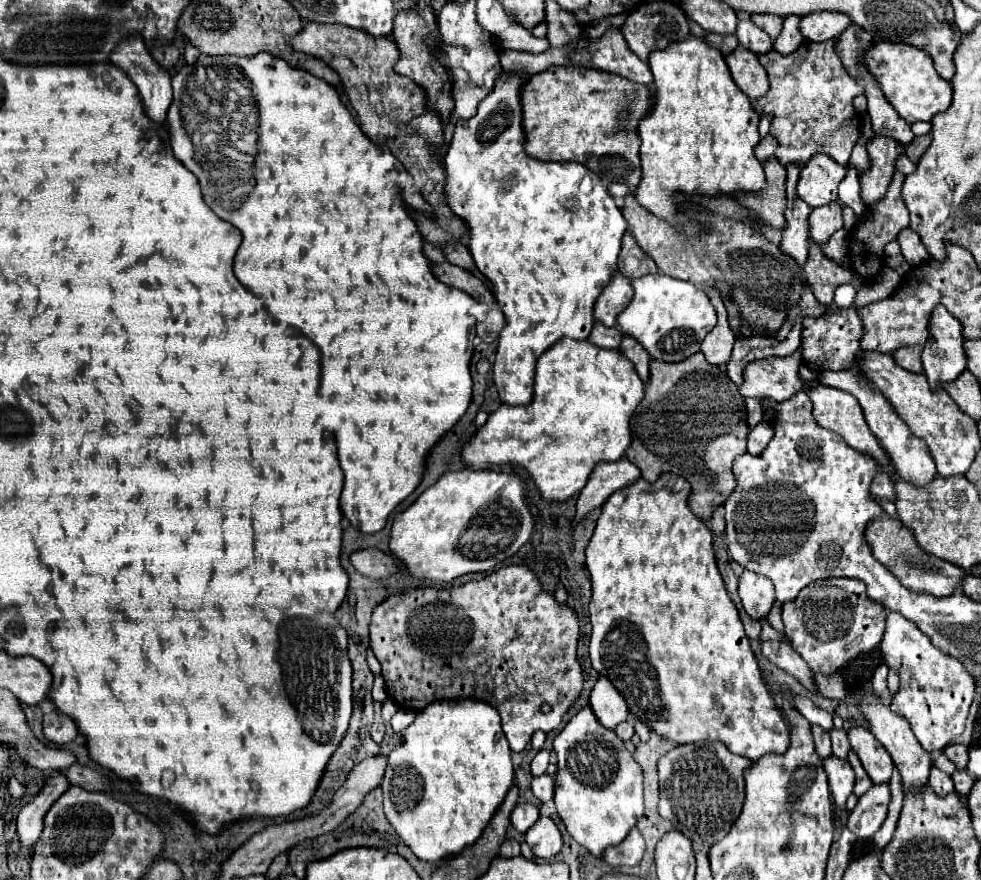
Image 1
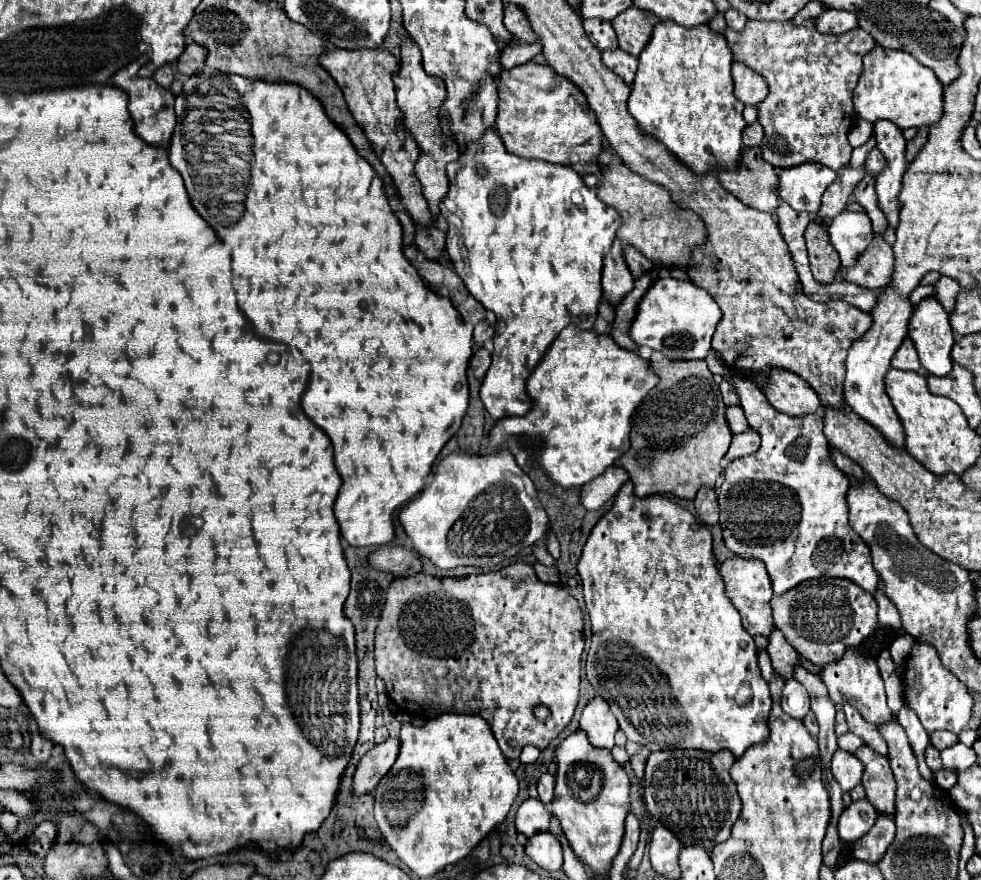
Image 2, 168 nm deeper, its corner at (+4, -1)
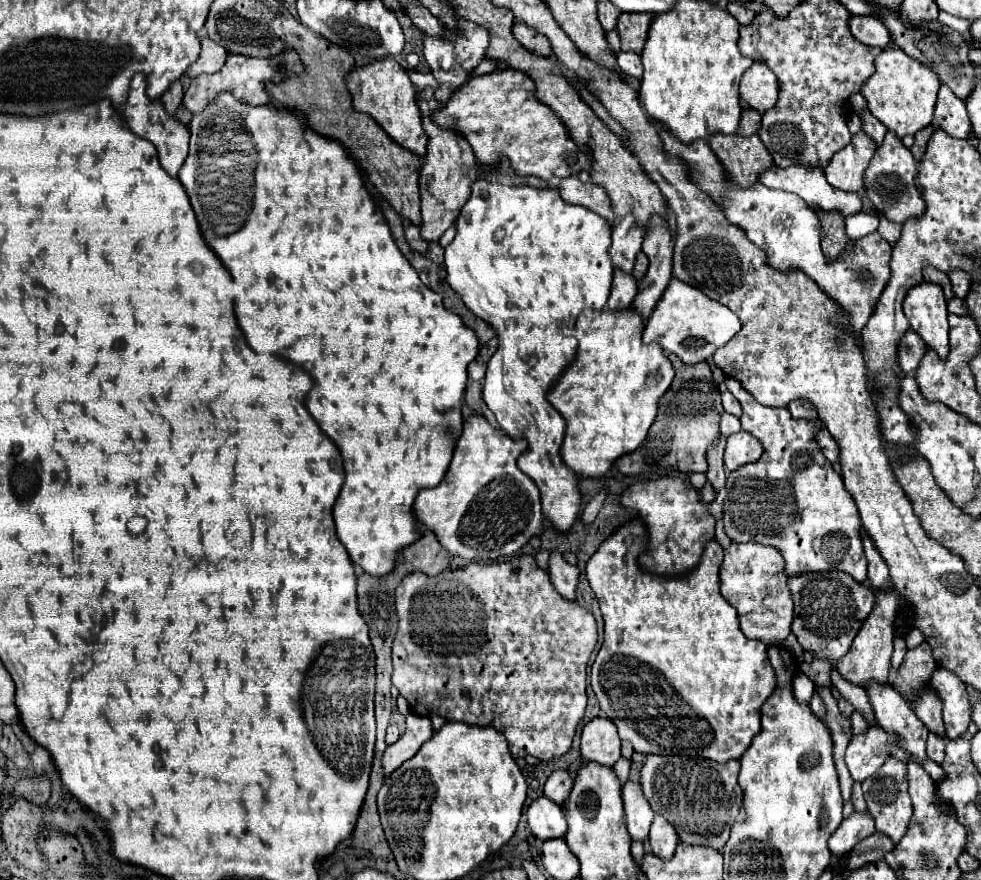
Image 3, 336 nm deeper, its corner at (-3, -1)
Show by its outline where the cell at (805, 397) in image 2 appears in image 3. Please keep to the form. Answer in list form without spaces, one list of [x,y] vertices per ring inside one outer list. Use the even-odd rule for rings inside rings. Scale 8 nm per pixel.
[[[794,399],[792,403],[788,403],[788,411],[792,413],[794,419],[816,419],[816,407],[812,407],[812,403],[808,403],[806,399]]]

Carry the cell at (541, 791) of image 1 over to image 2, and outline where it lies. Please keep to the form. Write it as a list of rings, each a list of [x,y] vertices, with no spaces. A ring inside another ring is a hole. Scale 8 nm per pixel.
[[[543,773],[537,781],[537,793],[539,793],[539,799],[549,805],[551,799],[553,799],[553,789],[555,789],[555,777],[551,773]]]

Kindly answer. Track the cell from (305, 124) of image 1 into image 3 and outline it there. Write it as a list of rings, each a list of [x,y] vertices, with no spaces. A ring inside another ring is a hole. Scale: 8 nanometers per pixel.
[[[230,91],[218,95],[218,113],[204,109],[200,111],[200,115],[192,115],[188,127],[190,153],[184,161],[184,167],[178,171],[178,179],[190,197],[206,243],[232,273],[234,281],[248,291],[248,295],[238,295],[236,299],[238,325],[244,331],[248,345],[256,353],[280,355],[296,365],[302,365],[302,369],[308,371],[310,381],[306,387],[304,405],[316,419],[320,429],[336,443],[344,459],[346,481],[334,505],[338,539],[344,543],[350,559],[356,561],[366,573],[386,575],[396,563],[398,549],[404,549],[418,537],[418,533],[414,531],[416,523],[412,513],[412,503],[418,491],[426,487],[436,487],[450,465],[452,451],[464,423],[462,395],[468,381],[468,363],[478,355],[478,335],[476,331],[466,327],[458,315],[444,309],[442,297],[420,281],[410,261],[394,243],[388,221],[384,219],[380,207],[376,207],[376,199],[372,199],[368,191],[366,177],[360,175],[360,167],[356,167],[356,163],[352,163],[352,159],[344,155],[344,147],[340,147],[336,141],[312,135],[312,131],[304,127],[304,119],[296,119],[296,115],[284,111],[284,107],[276,107],[274,103],[268,103],[268,107],[248,107],[248,103],[240,103]]]

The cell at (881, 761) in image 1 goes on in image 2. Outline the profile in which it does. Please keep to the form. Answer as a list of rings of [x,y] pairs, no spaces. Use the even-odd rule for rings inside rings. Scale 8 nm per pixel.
[[[869,745],[859,747],[855,755],[865,763],[863,787],[867,793],[867,801],[877,809],[879,815],[893,817],[895,815],[895,779],[893,779],[887,757],[879,755]]]

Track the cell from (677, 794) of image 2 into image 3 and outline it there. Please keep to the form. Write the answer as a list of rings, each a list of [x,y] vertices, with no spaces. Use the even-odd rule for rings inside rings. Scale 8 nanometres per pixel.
[[[648,755],[640,783],[654,813],[674,825],[682,843],[722,849],[742,807],[742,789],[736,783],[738,769],[738,759],[716,763],[704,757],[678,757],[676,763],[672,763],[660,755]]]

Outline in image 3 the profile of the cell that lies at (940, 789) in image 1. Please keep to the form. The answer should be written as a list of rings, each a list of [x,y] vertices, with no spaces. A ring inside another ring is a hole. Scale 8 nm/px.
[[[930,733],[928,735],[928,743],[926,743],[926,751],[928,751],[928,757],[936,763],[942,763],[944,761],[944,745],[946,745],[946,739],[942,739],[940,735],[934,735]]]

